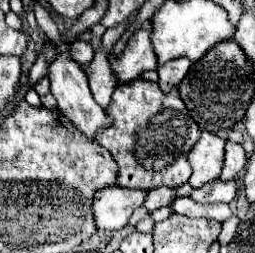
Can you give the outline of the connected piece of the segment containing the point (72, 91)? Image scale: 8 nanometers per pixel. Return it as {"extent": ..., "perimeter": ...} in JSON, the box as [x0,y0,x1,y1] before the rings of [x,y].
{"extent":[47,48,111,140],"perimeter":[[[57,48],[55,58],[49,62],[49,70],[47,70],[47,78],[51,82],[51,94],[55,96],[59,110],[79,128],[79,132],[83,132],[87,138],[95,140],[95,132],[103,126],[111,124],[111,118],[107,118],[107,114],[101,110],[101,106],[93,100],[91,88],[89,88],[89,78],[85,74],[85,70],[71,60],[69,56],[63,54],[63,50]]]}

